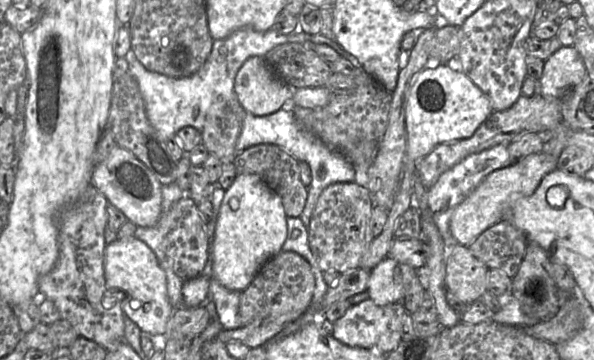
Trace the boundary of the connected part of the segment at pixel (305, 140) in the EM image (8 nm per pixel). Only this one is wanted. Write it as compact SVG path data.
M291 109L265 115L255 116L246 113L241 133L236 143L236 152L240 153L247 148L258 144L276 145L299 162L306 162L311 170L312 181L308 187L308 198L300 219L308 228L311 216L320 194L325 188L334 183L355 182L356 172L353 165L342 155L329 148L315 134L304 128L295 118Z

